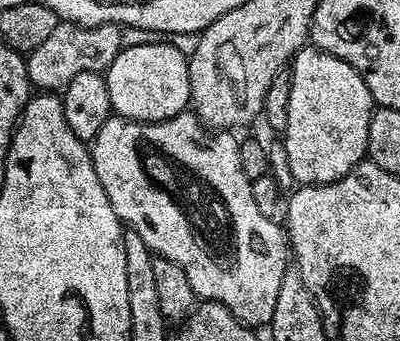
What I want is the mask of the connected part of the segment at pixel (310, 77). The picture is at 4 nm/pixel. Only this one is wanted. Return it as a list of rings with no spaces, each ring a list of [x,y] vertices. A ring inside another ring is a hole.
[[[313,45],[301,47],[288,70],[290,92],[284,138],[290,175],[298,185],[336,181],[367,158],[368,125],[376,110],[372,93],[368,93],[368,85],[355,67]]]

